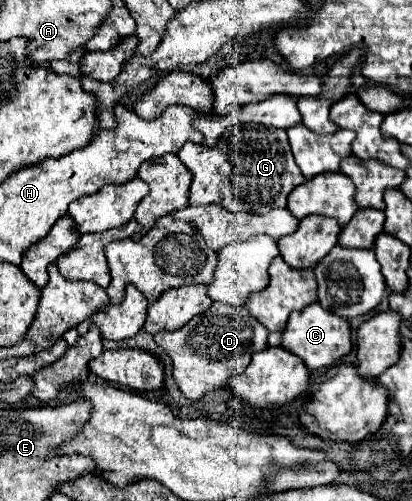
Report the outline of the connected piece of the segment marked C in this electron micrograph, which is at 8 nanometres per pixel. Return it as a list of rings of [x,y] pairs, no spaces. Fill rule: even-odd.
[[[313,303],[305,307],[305,311],[295,311],[289,317],[289,323],[281,337],[281,347],[289,349],[293,355],[297,355],[307,369],[321,369],[327,365],[333,365],[335,361],[343,359],[351,351],[351,327],[349,321],[337,319],[331,311],[325,311],[319,303]]]

